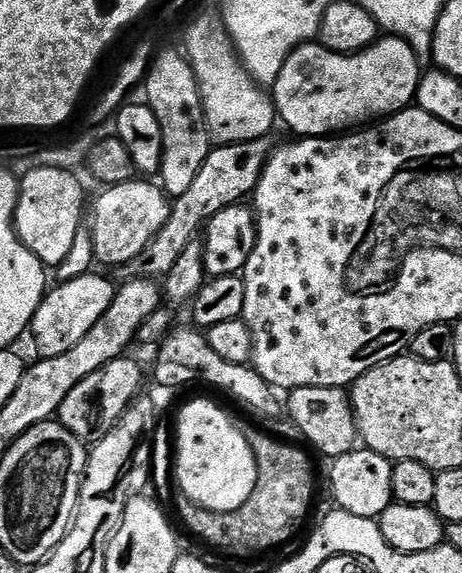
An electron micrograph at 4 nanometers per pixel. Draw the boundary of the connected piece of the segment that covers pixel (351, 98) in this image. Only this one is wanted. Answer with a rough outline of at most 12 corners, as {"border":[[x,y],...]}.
{"border":[[399,36],[359,52],[301,44],[272,86],[298,138],[402,111]]}

